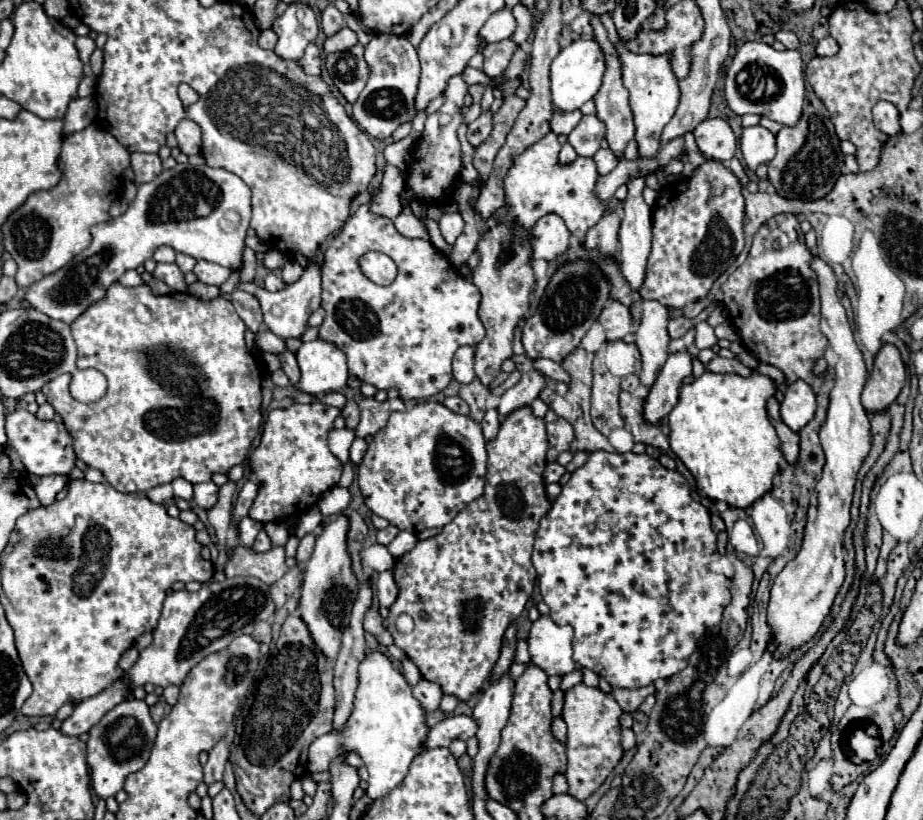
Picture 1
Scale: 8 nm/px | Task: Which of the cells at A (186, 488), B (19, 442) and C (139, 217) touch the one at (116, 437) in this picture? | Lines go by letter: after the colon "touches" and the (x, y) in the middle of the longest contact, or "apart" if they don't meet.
A: touches (185, 479)
B: touches (72, 438)
C: touches (95, 302)

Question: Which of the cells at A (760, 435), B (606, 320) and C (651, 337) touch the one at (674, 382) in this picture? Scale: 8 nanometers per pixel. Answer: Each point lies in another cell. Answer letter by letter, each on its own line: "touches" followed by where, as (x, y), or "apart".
A: touches (675, 404)
B: apart
C: touches (658, 371)

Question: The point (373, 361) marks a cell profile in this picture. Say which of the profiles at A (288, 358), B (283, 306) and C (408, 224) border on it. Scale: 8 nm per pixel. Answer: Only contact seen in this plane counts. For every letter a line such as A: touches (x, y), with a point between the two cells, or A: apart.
A: apart
B: touches (321, 286)
C: touches (407, 236)

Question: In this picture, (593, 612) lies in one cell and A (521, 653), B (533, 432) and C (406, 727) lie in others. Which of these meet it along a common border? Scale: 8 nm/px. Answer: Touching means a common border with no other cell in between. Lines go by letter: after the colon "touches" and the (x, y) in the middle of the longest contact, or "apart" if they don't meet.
A: apart
B: touches (533, 544)
C: apart

